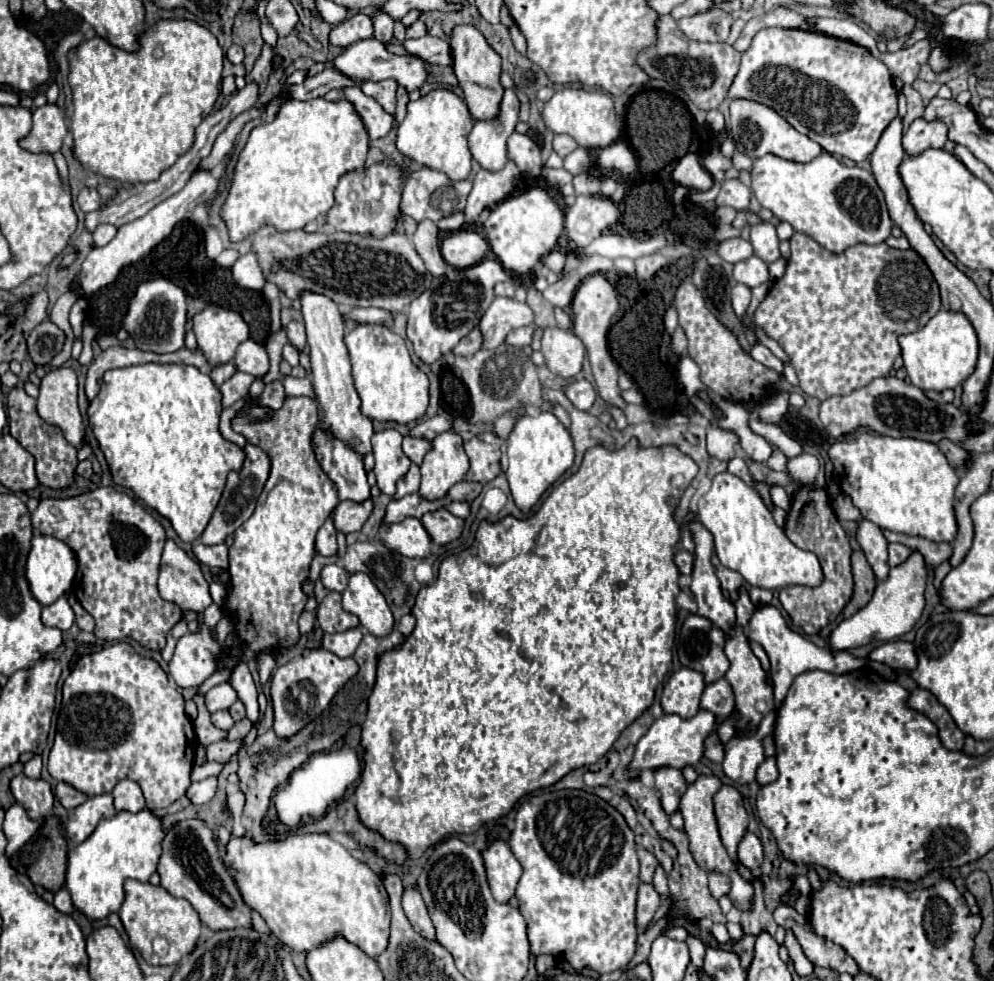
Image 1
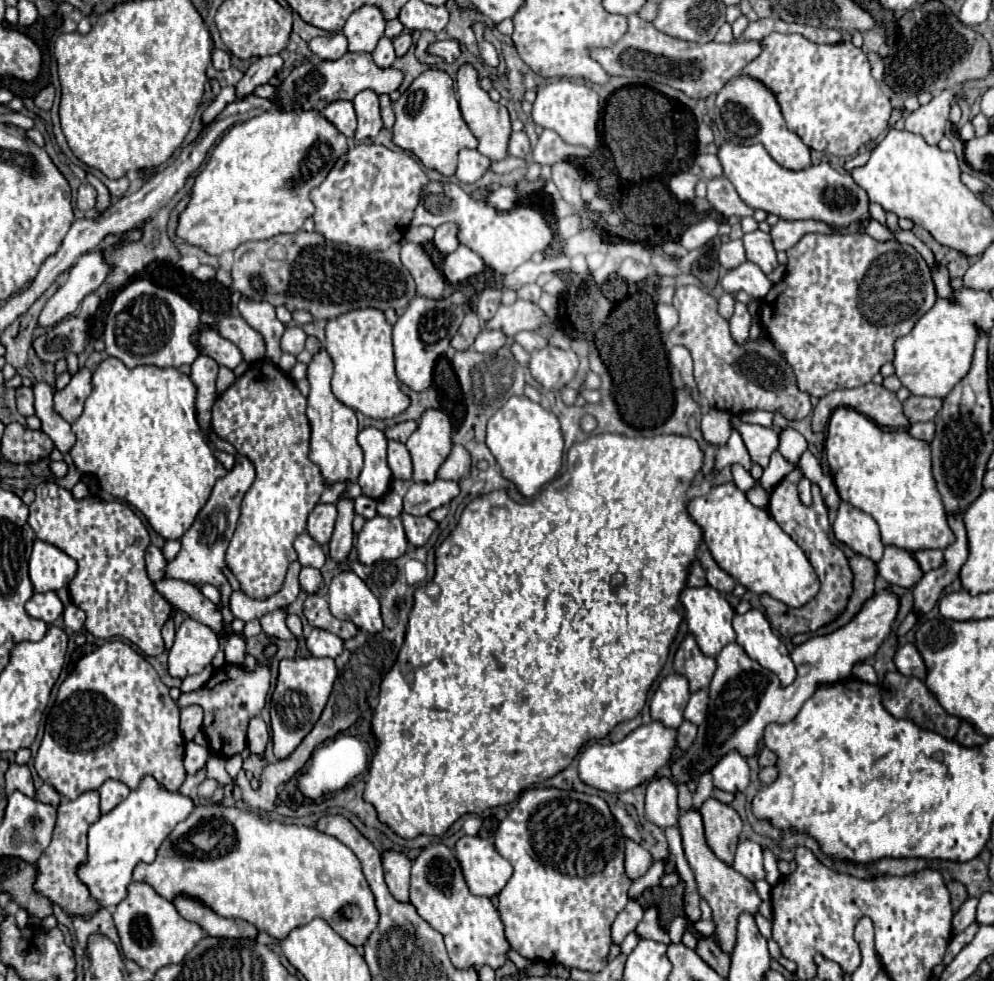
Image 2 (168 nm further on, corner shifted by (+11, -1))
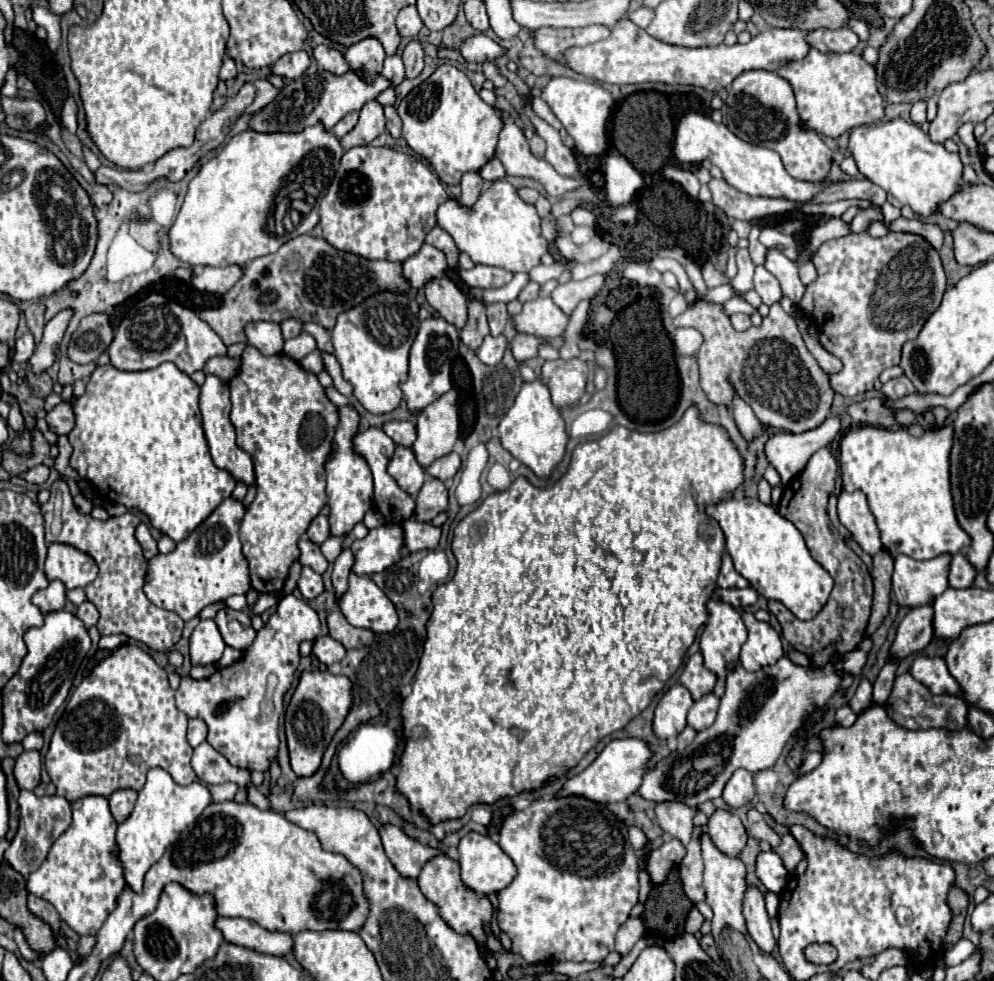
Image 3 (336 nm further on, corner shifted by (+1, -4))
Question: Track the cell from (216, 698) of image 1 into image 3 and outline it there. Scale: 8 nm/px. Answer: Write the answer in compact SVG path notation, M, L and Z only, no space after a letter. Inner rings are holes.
M196 718L188 720L188 742L192 748L202 744L206 740L206 734L208 734L208 728L204 728L204 720L196 720Z

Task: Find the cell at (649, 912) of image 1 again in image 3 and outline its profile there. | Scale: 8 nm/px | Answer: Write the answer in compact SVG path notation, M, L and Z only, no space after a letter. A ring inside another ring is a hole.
M628 918L622 926L620 926L620 930L618 930L618 934L616 934L616 952L620 954L620 956L626 956L630 950L632 950L632 946L640 940L644 936L644 922L642 922L642 918Z

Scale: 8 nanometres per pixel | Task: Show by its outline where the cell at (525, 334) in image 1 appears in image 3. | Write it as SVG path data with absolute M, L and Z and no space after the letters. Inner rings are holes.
M486 336L482 346L476 350L476 356L486 364L486 366L496 366L502 356L504 356L504 350L508 348L508 340L504 336Z

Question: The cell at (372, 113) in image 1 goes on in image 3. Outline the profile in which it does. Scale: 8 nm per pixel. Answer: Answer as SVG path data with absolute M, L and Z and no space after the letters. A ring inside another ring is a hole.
M350 112L350 114L346 114L346 116L332 128L332 132L340 138L340 136L344 136L346 132L350 132L350 130L356 126L356 122L358 122L358 112Z

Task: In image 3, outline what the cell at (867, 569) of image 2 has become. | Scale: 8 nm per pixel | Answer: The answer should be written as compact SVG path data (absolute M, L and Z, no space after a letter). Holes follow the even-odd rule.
M880 550L878 554L874 554L874 568L872 568L874 604L872 604L872 616L866 628L866 636L874 634L888 614L890 592L892 592L892 572L894 572L894 558L890 556L890 552Z

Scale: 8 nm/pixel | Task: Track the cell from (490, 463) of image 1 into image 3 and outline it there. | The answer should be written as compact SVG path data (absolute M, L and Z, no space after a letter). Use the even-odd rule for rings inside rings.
M450 452L450 454L434 460L430 466L426 466L426 474L444 482L444 480L452 480L454 474L458 472L458 468L460 468L460 456L456 452Z

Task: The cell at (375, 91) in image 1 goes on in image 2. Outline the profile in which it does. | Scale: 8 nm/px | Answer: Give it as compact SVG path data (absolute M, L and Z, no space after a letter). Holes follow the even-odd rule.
M370 89L360 91L354 97L354 109L358 115L358 129L356 129L356 139L368 139L376 137L378 131L382 129L382 117L380 117L380 103L378 95Z

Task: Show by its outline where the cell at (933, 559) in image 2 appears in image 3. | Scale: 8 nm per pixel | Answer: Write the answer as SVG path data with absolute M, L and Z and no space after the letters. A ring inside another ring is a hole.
M956 554L952 558L952 568L950 568L950 586L952 588L970 588L976 578L976 570L968 562L964 554Z

